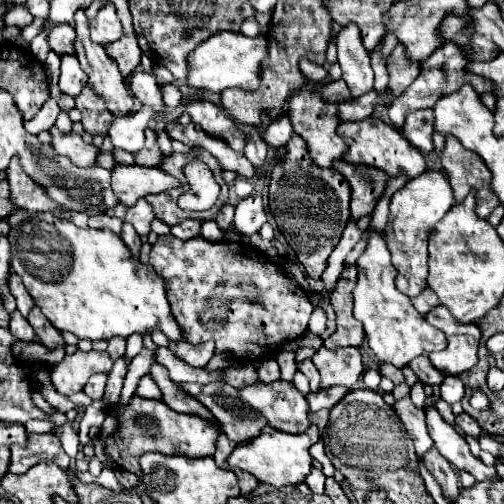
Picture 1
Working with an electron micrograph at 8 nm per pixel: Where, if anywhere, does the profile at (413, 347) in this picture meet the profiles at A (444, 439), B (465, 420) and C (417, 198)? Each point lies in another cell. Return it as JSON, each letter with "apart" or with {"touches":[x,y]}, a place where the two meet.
{"A":"apart","B":"apart","C":{"touches":[394,267]}}

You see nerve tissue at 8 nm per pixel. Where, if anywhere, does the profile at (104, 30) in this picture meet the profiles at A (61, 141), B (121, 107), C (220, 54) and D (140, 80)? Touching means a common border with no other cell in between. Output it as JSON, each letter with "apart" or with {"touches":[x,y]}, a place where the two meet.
{"A":"apart","B":{"touches":[90,36]},"C":"apart","D":"apart"}

